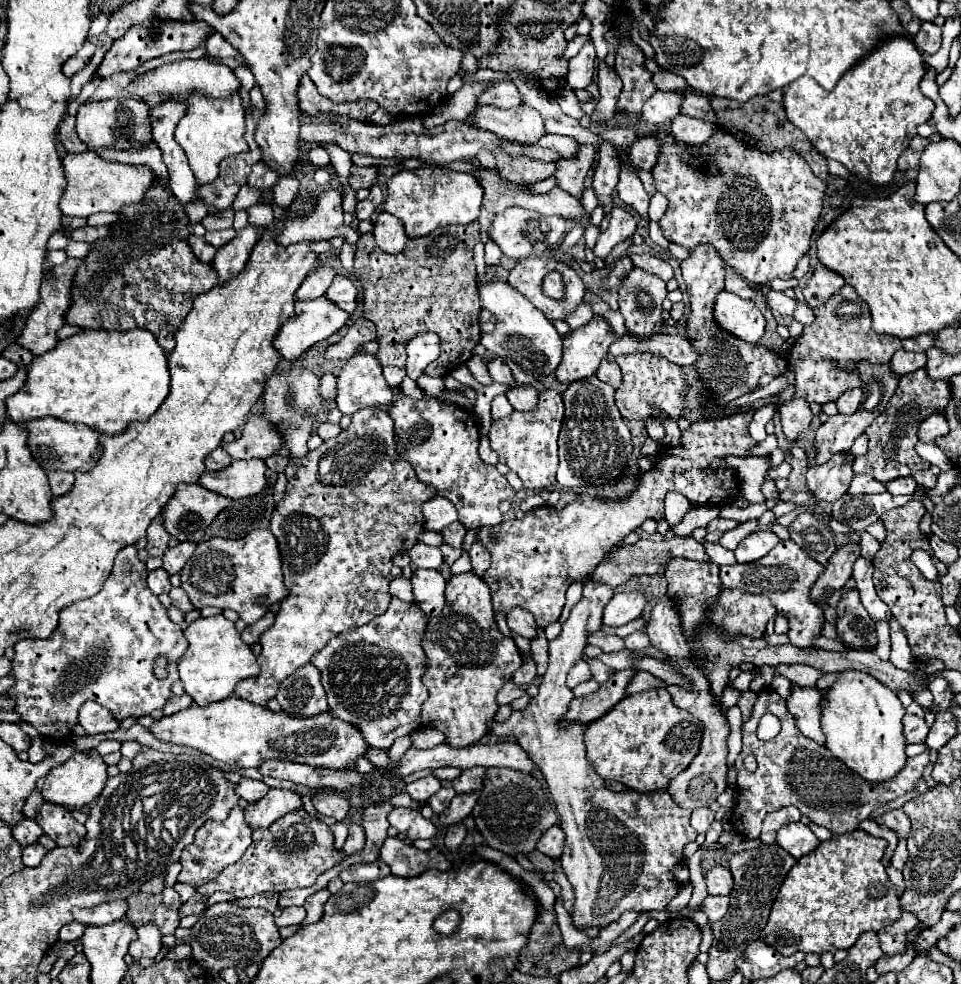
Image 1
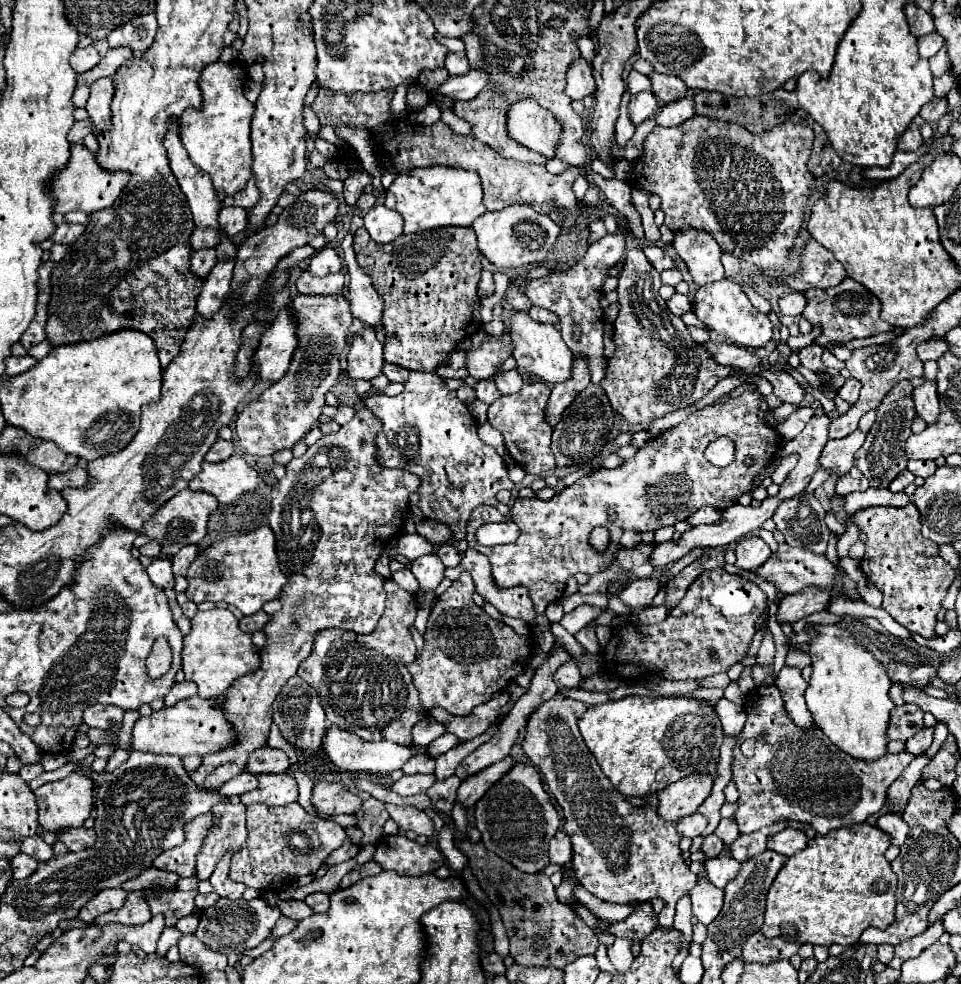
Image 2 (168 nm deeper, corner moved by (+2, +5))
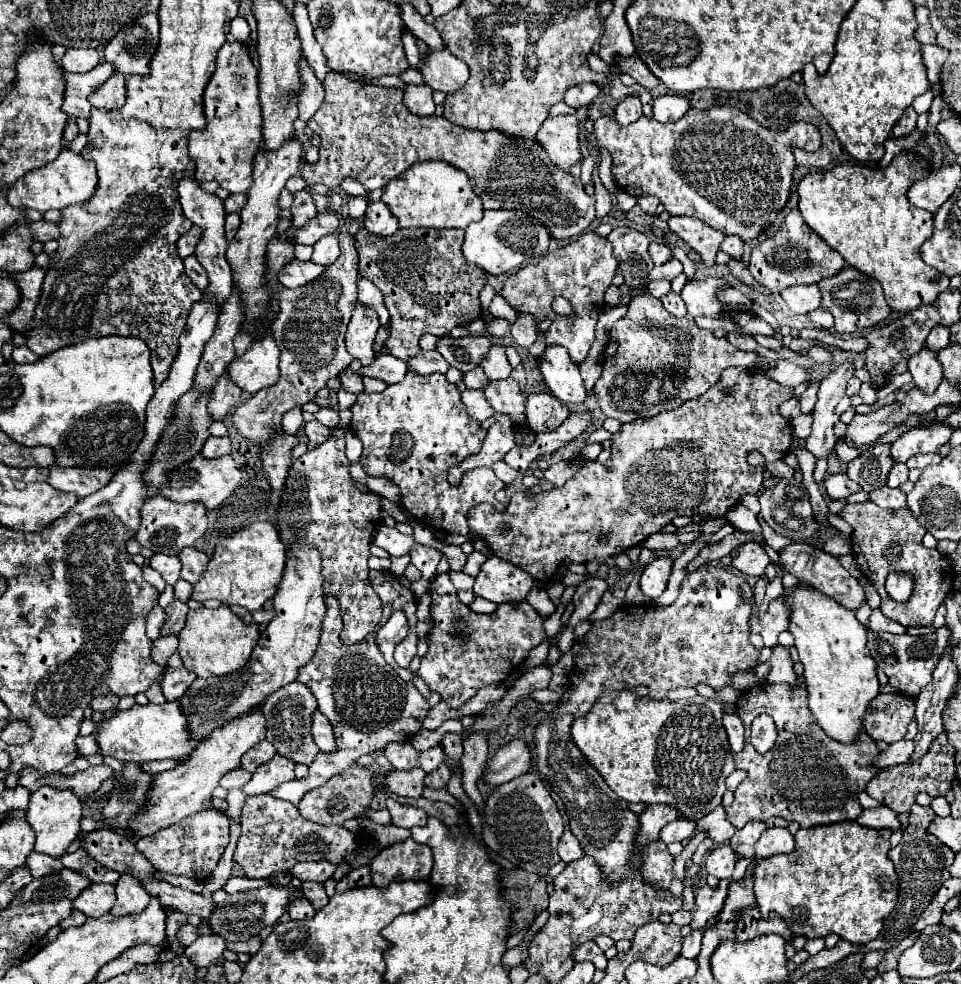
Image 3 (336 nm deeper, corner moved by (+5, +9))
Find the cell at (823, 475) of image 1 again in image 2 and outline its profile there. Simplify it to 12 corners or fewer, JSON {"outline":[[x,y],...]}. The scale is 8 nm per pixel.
{"outline":[[855,430],[829,440],[819,456],[819,468],[833,478],[845,476],[865,434]]}

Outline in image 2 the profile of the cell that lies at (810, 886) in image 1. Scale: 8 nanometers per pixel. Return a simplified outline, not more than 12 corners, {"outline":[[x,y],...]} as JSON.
{"outline":[[889,836],[809,840],[767,894],[767,938],[853,946],[895,920]]}

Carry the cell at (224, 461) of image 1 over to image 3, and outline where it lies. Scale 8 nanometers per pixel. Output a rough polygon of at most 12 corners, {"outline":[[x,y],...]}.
{"outline":[[210,436],[202,456],[222,458],[230,454],[230,438]]}

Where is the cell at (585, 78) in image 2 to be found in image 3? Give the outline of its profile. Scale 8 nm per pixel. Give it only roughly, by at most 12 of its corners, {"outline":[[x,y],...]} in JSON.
{"outline":[[594,82],[568,88],[564,102],[578,110],[600,94]]}

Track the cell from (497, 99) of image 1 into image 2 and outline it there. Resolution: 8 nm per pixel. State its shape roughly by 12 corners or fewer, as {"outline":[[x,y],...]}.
{"outline":[[485,70],[451,76],[439,90],[471,100],[489,84]]}

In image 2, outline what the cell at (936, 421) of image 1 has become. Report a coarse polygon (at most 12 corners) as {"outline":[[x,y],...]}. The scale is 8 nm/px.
{"outline":[[935,382],[915,388],[917,416],[935,424],[939,398]]}

